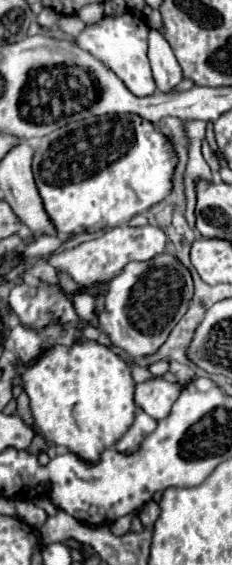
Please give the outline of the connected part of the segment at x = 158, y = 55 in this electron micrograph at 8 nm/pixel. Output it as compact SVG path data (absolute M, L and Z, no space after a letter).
M150 31L148 35L148 59L152 65L152 75L158 91L172 93L176 85L184 79L184 75L168 41L162 37L160 31Z

